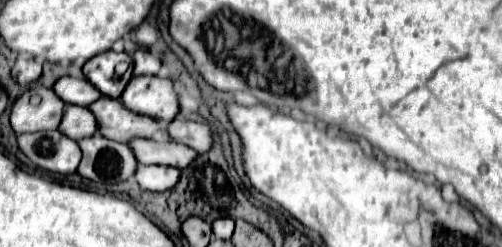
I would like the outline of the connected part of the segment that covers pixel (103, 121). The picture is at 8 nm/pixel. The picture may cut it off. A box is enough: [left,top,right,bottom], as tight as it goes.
[88,96,160,144]

